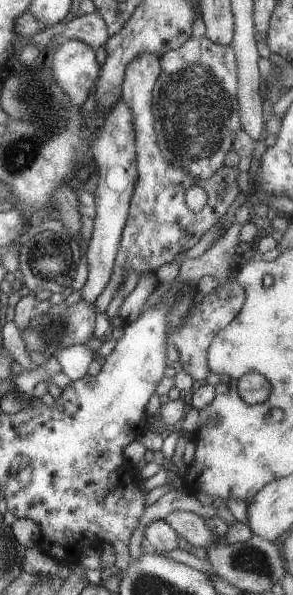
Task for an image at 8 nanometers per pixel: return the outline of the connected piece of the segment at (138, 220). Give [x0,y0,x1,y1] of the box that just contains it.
[93,53,238,313]

